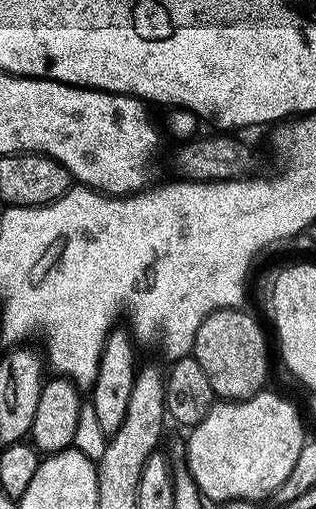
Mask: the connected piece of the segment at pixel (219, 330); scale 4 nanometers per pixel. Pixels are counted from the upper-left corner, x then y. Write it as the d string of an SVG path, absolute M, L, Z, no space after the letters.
M224 309L222 313L211 315L203 327L199 327L199 335L195 339L195 347L192 356L196 357L199 367L207 379L211 379L211 387L217 393L218 398L225 403L249 401L260 393L266 392L269 381L269 345L265 342L265 333L261 325L241 309Z

